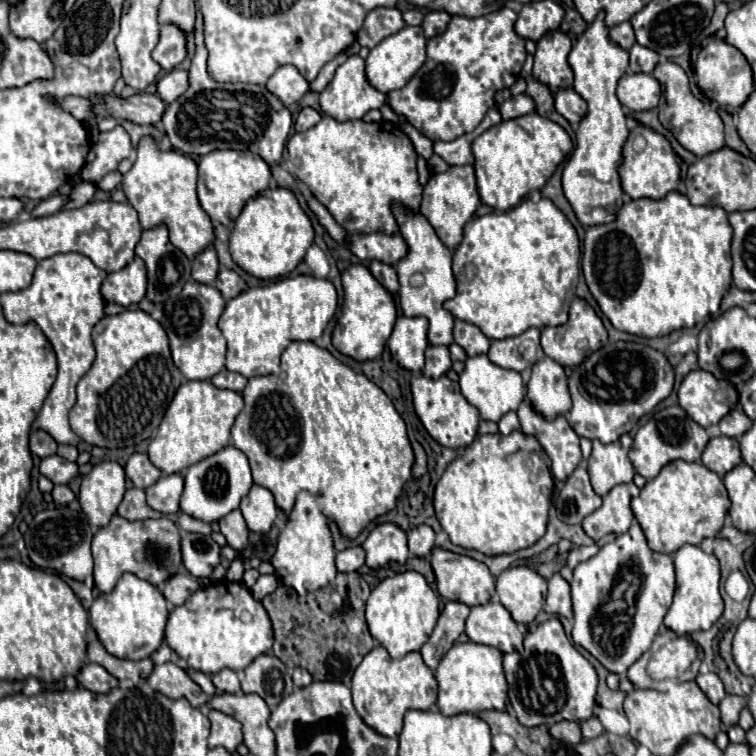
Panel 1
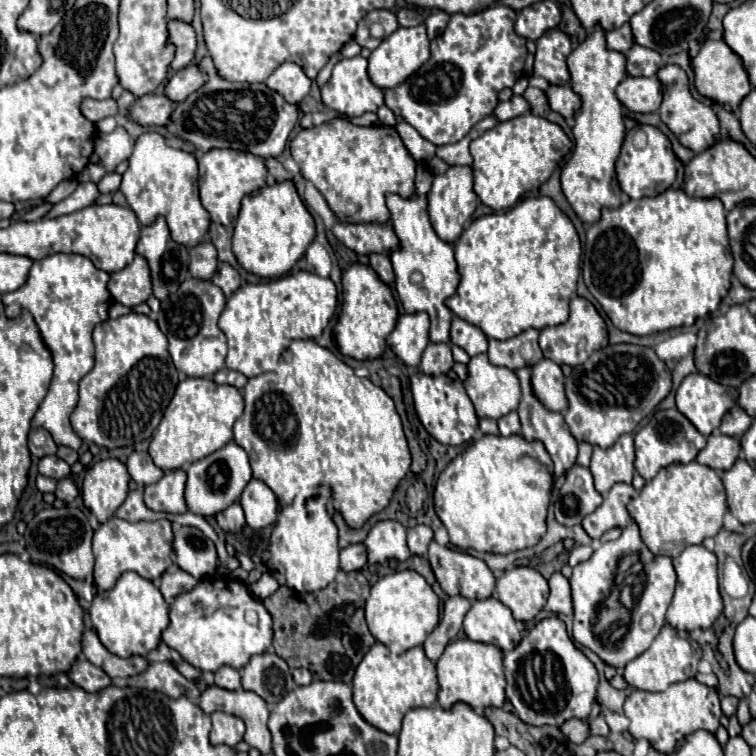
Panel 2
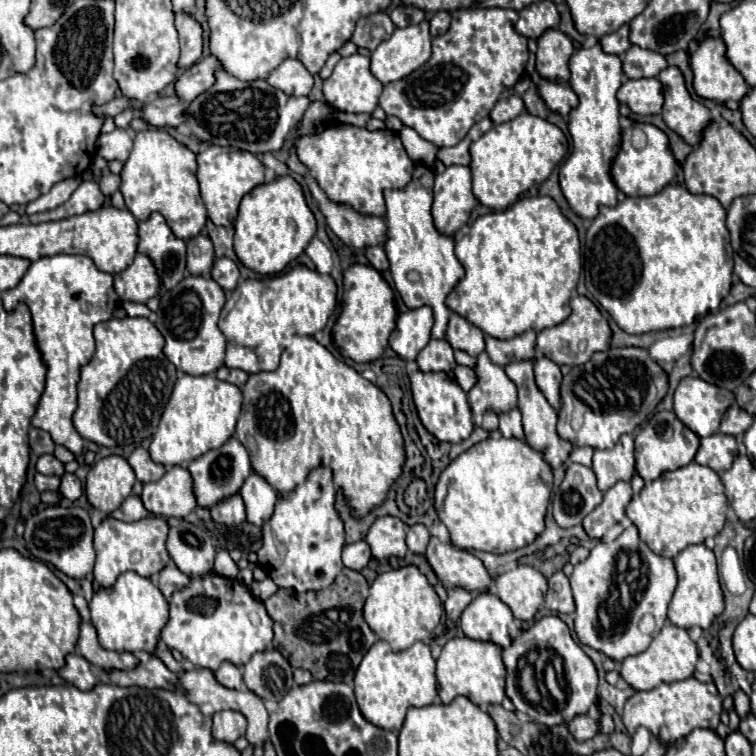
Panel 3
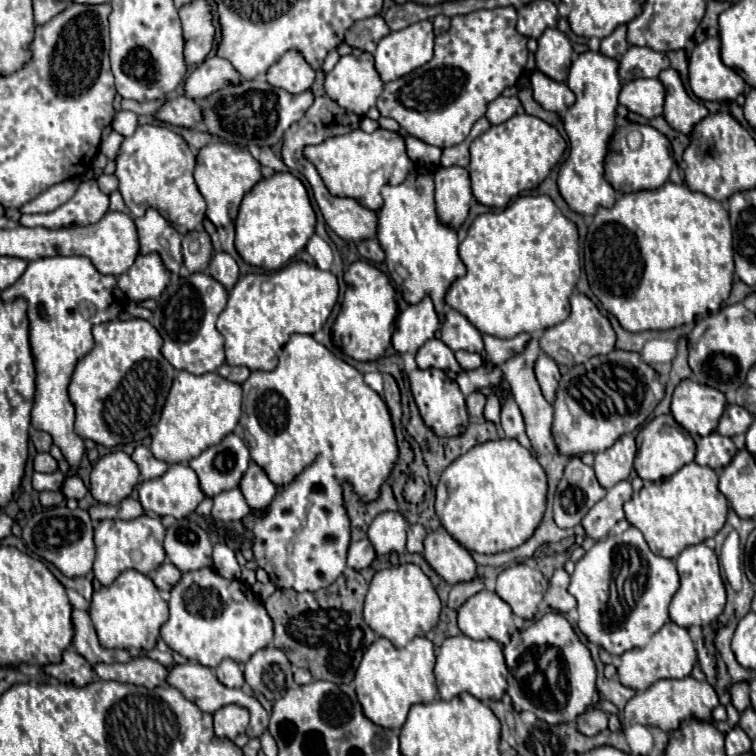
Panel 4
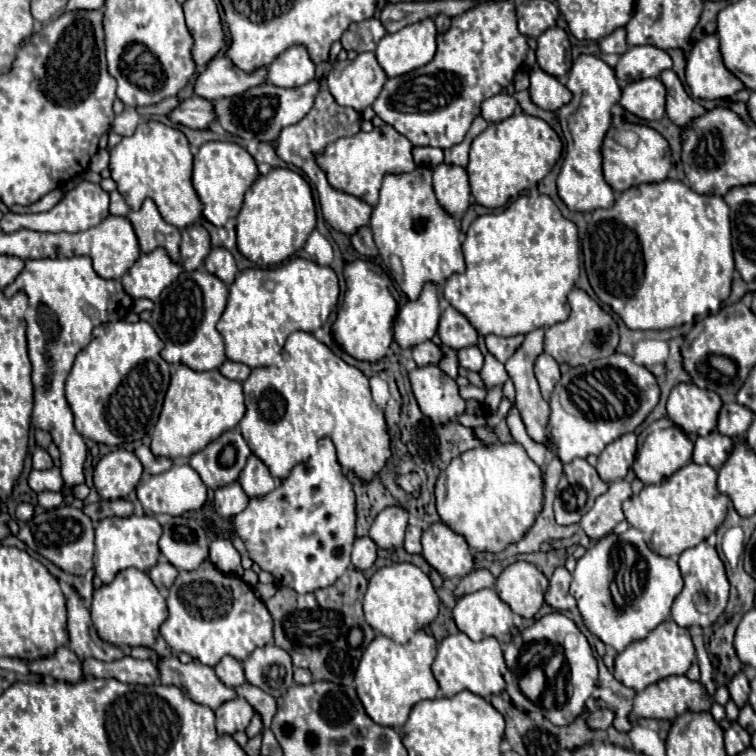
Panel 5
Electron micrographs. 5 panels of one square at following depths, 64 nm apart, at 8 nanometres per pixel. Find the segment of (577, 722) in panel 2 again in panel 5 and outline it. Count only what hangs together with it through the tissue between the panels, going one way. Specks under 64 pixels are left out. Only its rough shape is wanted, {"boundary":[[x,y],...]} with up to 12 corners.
{"boundary":[[594,710],[588,716],[590,728],[606,730],[614,722],[612,710]]}

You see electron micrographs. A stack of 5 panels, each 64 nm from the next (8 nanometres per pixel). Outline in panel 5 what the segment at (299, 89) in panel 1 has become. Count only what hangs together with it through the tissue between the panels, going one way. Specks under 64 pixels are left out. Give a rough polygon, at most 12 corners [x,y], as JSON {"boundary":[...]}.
{"boundary":[[304,46],[284,50],[268,66],[268,82],[296,88],[314,78]]}

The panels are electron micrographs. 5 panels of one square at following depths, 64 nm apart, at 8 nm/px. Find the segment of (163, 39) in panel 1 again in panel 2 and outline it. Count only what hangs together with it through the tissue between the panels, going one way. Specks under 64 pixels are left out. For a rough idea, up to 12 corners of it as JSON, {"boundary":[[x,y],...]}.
{"boundary":[[182,20],[168,30],[176,56],[172,64],[190,64],[196,54],[196,30]]}

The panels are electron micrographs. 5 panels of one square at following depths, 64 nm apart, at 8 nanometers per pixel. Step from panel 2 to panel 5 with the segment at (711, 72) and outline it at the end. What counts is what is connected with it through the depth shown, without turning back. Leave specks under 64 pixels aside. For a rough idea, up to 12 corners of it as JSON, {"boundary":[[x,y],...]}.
{"boundary":[[716,34],[694,43],[686,82],[696,98],[730,98],[744,84],[724,66]]}

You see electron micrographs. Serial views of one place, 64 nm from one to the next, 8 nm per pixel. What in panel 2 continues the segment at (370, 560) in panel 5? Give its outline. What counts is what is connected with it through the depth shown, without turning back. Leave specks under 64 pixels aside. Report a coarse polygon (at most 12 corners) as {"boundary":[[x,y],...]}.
{"boundary":[[350,544],[340,550],[340,568],[362,570],[368,562],[364,544]]}

